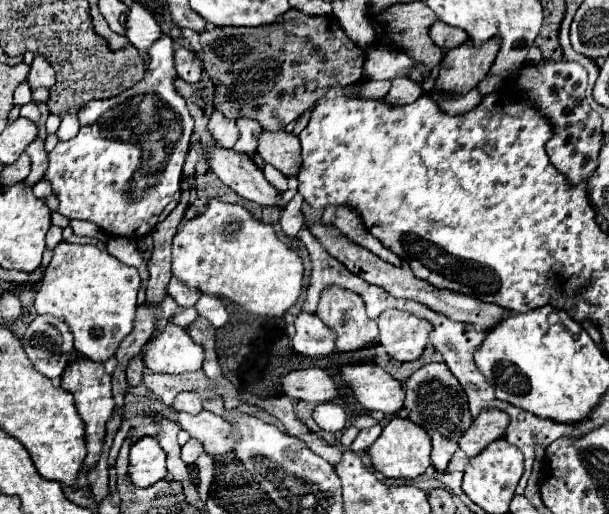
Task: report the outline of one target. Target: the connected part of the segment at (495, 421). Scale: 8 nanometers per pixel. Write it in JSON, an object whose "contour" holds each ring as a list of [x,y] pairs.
{"contour":[[[486,409],[484,413],[480,413],[474,419],[472,427],[460,437],[460,449],[468,457],[476,457],[486,445],[504,437],[504,431],[506,431],[508,423],[510,423],[510,419],[504,411]]]}

